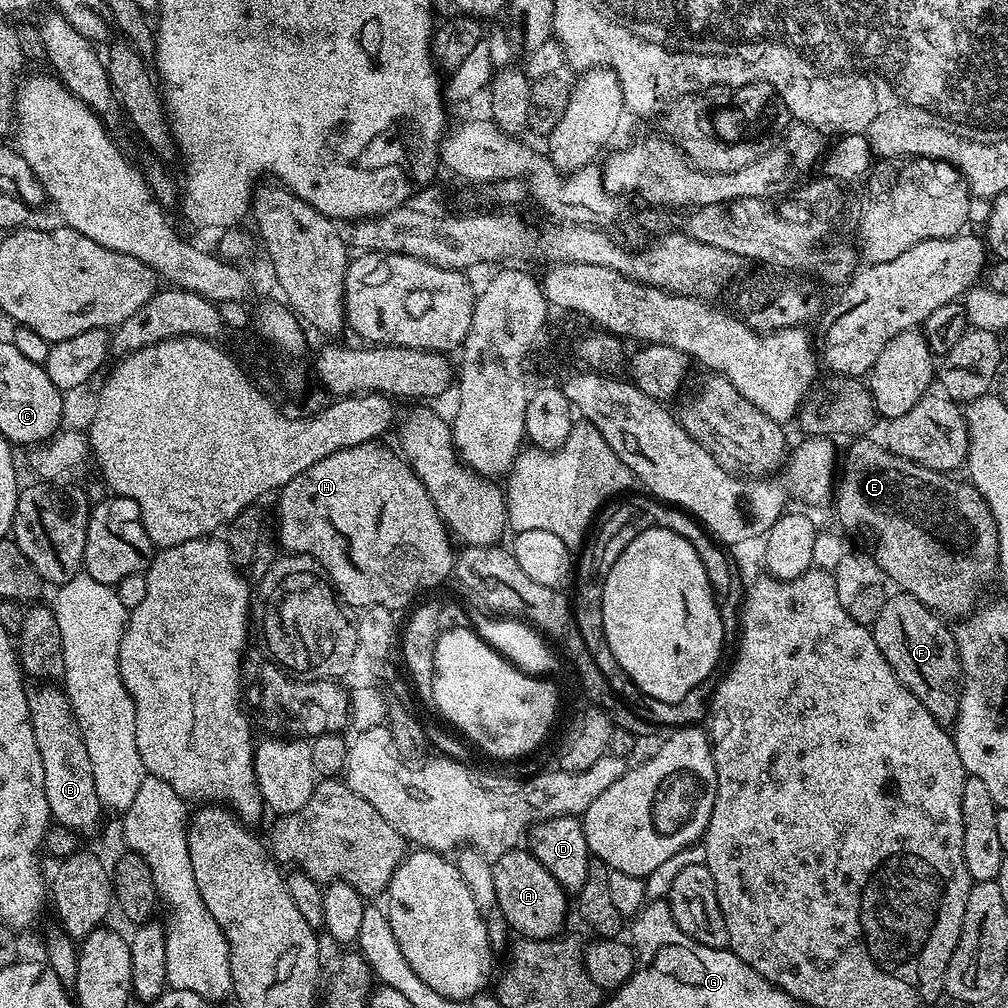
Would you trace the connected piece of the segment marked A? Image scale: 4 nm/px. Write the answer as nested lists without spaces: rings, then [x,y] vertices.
[[[517,846],[511,852],[496,858],[493,863],[492,873],[494,874],[494,890],[498,890],[498,906],[502,906],[502,914],[513,933],[520,932],[516,934],[529,940],[551,940],[561,935],[563,928],[560,927],[568,916],[570,900],[564,887],[549,874],[546,866],[542,866],[542,862],[538,862],[538,858],[532,855],[531,851],[524,849],[523,852],[522,849],[523,847]]]

